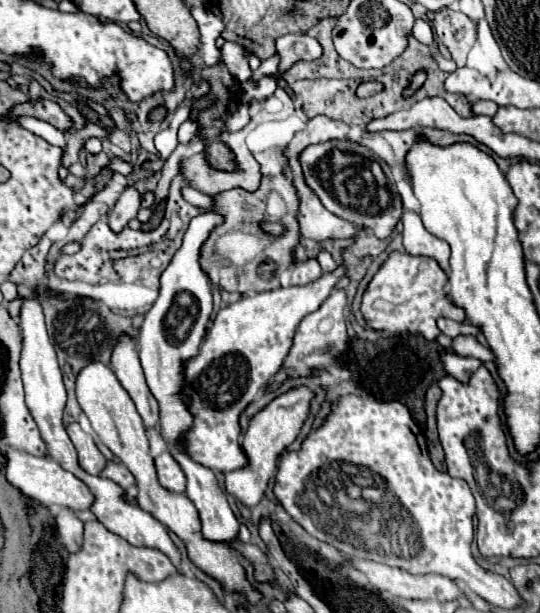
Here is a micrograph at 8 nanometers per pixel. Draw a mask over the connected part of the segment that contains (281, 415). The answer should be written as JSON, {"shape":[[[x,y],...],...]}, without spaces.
{"shape":[[[295,386],[295,388],[289,388],[287,392],[275,396],[265,408],[261,408],[249,422],[249,428],[243,436],[243,450],[249,458],[249,464],[241,470],[233,470],[233,472],[227,472],[223,474],[223,484],[225,484],[225,490],[231,492],[239,502],[243,502],[245,506],[255,506],[259,504],[265,488],[267,488],[267,482],[275,476],[275,464],[277,464],[277,458],[281,456],[281,452],[297,438],[297,434],[301,432],[307,416],[309,416],[309,410],[311,410],[311,400],[315,398],[315,394],[305,386]]]}

